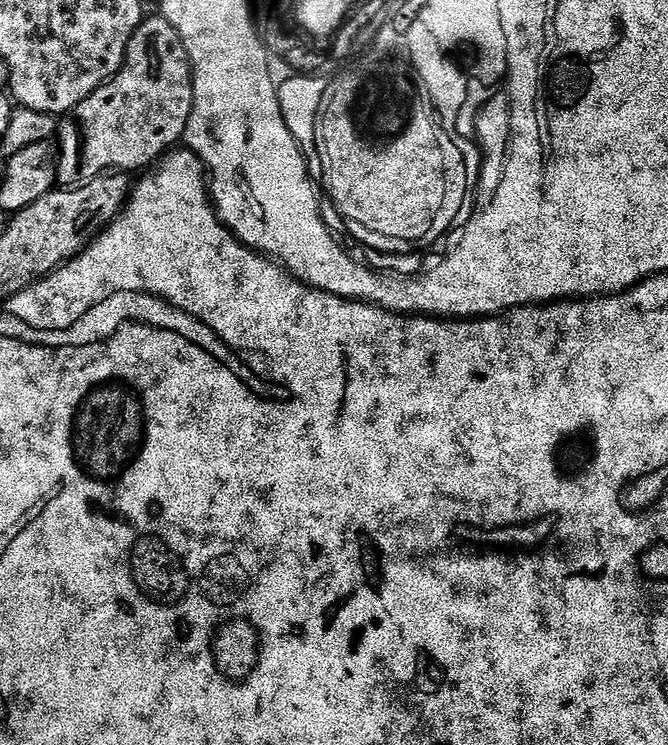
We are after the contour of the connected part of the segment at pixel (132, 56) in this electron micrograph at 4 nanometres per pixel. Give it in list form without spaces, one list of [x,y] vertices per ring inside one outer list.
[[[163,14],[149,15],[138,26],[134,38],[130,38],[124,55],[124,65],[115,76],[107,84],[94,90],[94,94],[86,97],[77,108],[73,108],[59,121],[57,181],[64,186],[75,186],[96,176],[136,171],[139,173],[151,168],[161,156],[181,143],[192,104],[192,68],[189,66],[181,39],[178,38],[178,30],[170,26]]]

